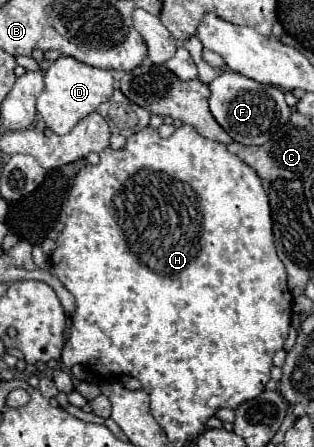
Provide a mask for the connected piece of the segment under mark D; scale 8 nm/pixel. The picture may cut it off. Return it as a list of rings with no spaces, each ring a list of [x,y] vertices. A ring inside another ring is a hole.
[[[61,56],[45,70],[45,90],[37,100],[37,114],[51,132],[67,134],[81,118],[97,112],[99,104],[107,102],[116,89],[111,70],[83,64],[71,56]]]

